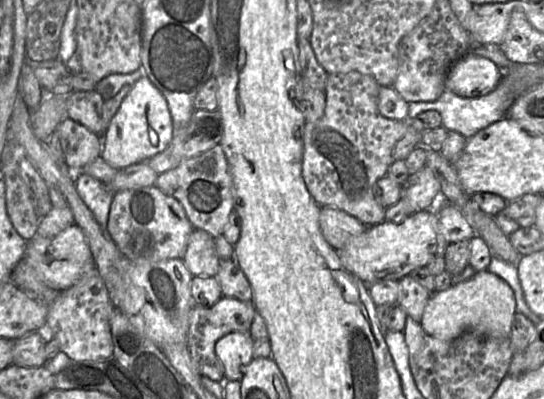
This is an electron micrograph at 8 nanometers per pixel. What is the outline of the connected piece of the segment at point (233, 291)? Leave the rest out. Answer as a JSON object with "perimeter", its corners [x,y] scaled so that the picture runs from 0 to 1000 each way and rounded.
{"perimeter":[[[432,649],[406,654],[397,697],[410,742],[465,757],[463,719]]]}

